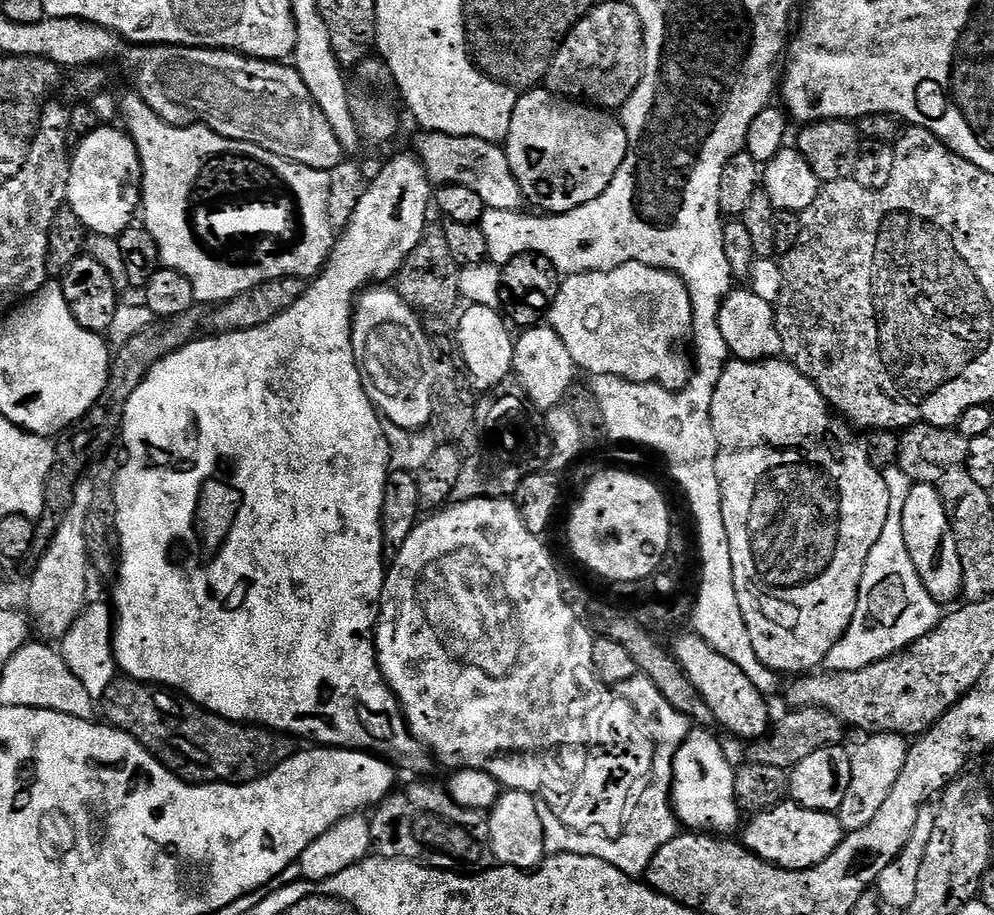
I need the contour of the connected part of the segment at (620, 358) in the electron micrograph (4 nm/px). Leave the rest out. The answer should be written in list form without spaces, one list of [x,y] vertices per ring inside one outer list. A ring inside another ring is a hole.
[[[626,262],[609,272],[580,272],[576,276],[565,275],[560,281],[560,289],[552,303],[552,309],[546,317],[547,327],[556,331],[566,345],[566,350],[570,350],[570,358],[574,358],[577,369],[581,373],[588,372],[589,377],[593,376],[617,376],[630,382],[639,384],[661,384],[663,388],[669,388],[672,392],[677,393],[680,389],[688,385],[690,379],[690,360],[680,353],[680,343],[684,339],[693,335],[692,327],[692,303],[690,294],[682,282],[682,278],[674,272],[667,272],[654,266],[646,266],[642,262]]]

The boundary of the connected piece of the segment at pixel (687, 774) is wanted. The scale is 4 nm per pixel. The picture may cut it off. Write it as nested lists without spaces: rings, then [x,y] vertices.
[[[689,731],[686,742],[682,742],[674,758],[672,809],[676,811],[677,821],[685,829],[711,830],[716,834],[728,834],[731,833],[728,831],[736,823],[739,825],[742,820],[742,813],[740,807],[736,805],[734,794],[736,768],[728,761],[723,746],[708,732],[711,731]]]

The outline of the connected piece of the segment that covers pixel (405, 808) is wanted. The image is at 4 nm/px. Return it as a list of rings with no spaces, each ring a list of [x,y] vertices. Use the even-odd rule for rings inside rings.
[[[432,784],[397,787],[371,813],[368,825],[372,852],[387,860],[412,860],[445,870],[487,870],[493,867],[492,835],[481,809],[463,808],[443,788]]]

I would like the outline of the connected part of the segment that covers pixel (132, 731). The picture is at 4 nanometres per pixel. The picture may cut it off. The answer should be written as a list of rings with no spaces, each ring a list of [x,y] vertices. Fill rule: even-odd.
[[[123,674],[110,682],[102,699],[103,719],[121,728],[182,780],[218,784],[249,784],[270,774],[298,751],[293,737],[255,724],[237,724],[208,712],[173,689],[146,684]]]

